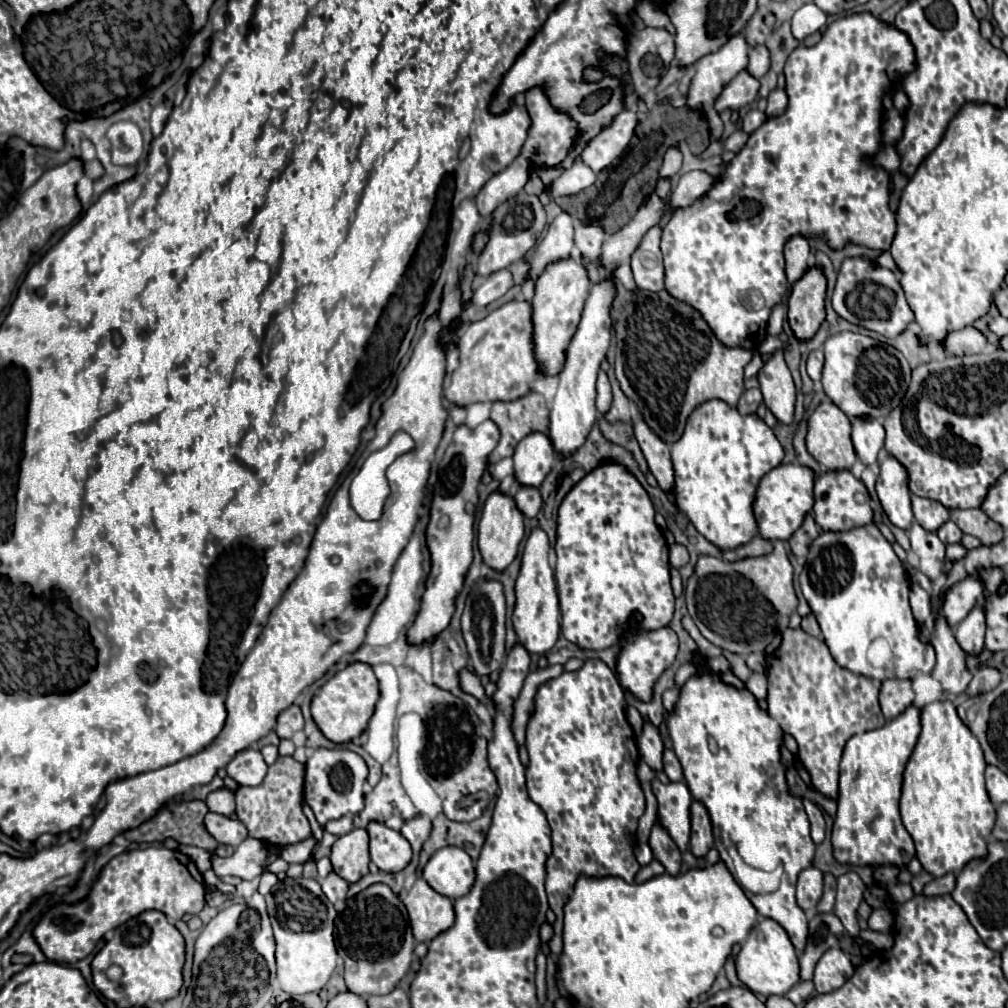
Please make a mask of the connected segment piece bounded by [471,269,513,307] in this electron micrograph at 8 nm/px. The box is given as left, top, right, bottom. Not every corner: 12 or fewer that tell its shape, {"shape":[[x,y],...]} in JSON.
{"shape":[[507,269],[491,273],[473,291],[477,307],[493,303],[513,287]]}

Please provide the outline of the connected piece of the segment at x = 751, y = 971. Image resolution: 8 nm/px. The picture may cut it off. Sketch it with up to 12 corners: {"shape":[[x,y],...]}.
{"shape":[[767,917],[735,957],[741,983],[785,995],[799,959],[785,929]]}

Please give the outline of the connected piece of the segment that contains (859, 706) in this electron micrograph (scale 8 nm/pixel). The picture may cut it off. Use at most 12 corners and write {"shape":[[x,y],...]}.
{"shape":[[785,629],[769,715],[837,799],[847,739],[885,723],[869,677]]}

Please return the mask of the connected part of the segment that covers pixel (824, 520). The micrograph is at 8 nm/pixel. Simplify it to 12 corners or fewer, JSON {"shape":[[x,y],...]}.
{"shape":[[851,471],[815,479],[813,517],[823,531],[873,521],[869,493]]}

